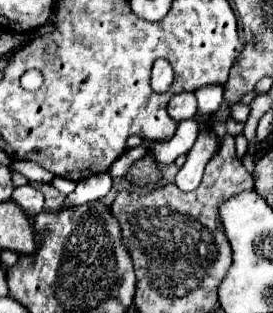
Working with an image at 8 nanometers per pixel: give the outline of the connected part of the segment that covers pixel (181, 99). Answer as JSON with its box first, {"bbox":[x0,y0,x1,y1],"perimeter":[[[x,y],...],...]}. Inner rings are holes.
{"bbox":[168,93,196,121],"perimeter":[[[178,93],[170,99],[168,113],[176,121],[194,119],[196,117],[196,95],[194,93]]]}

